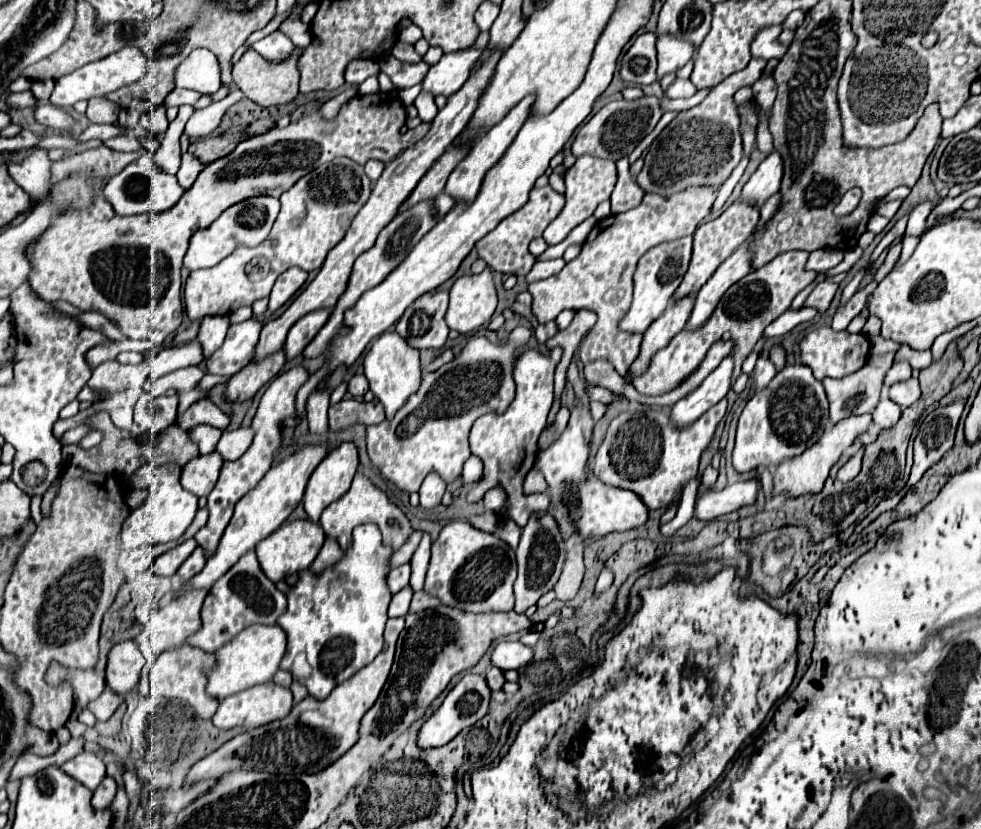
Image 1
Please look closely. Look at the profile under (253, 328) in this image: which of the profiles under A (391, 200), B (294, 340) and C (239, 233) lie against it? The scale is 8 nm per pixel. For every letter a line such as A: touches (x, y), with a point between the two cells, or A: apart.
A: touches (257, 341)
B: apart
C: apart

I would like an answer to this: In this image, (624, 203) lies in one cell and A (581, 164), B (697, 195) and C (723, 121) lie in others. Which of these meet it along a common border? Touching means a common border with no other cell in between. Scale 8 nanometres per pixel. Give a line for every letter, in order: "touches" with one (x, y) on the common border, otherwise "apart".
A: touches (616, 181)
B: touches (631, 208)
C: touches (638, 184)

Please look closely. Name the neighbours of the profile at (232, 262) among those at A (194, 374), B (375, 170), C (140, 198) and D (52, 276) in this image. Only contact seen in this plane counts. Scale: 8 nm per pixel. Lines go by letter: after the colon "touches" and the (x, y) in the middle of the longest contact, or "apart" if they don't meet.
A: apart
B: touches (366, 175)
C: apart
D: touches (319, 166)

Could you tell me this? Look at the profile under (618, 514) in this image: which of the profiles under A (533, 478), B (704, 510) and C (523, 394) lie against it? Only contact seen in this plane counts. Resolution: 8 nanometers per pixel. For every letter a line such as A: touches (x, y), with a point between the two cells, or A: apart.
A: touches (543, 476)
B: apart
C: touches (535, 457)

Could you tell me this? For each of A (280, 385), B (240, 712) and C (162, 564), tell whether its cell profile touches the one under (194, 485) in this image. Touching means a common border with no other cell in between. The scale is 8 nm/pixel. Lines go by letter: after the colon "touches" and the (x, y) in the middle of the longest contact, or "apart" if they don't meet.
A: touches (217, 478)
B: apart
C: apart

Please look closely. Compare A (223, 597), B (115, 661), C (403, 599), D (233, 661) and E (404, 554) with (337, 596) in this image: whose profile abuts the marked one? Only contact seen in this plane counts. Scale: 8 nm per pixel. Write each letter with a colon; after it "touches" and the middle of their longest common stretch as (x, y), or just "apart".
A: touches (285, 609)
B: apart
C: touches (388, 605)
D: touches (286, 642)
E: touches (388, 560)

